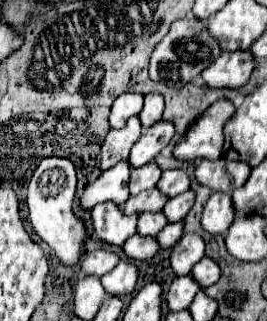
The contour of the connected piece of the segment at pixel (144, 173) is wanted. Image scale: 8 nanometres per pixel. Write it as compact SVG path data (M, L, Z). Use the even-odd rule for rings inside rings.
M154 161L146 163L144 167L132 169L132 173L130 173L130 195L138 195L138 193L154 187L158 183L160 175L162 175L162 171Z

